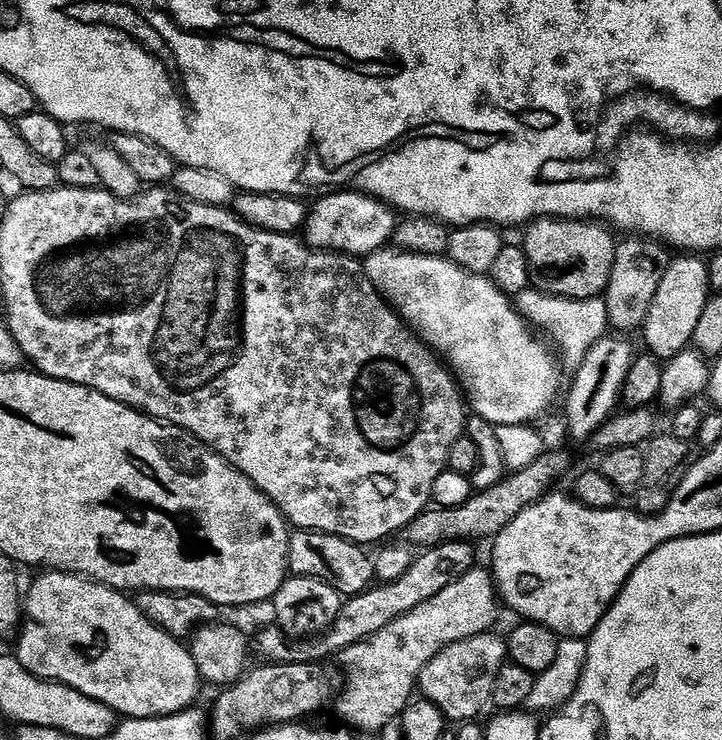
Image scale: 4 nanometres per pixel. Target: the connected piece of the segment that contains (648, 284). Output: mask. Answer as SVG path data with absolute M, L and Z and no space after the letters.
M624 238L616 245L614 270L610 270L610 282L602 293L608 311L608 323L617 333L632 334L644 323L650 310L650 302L654 302L654 294L658 294L658 286L662 278L666 278L668 265L674 256L659 239L656 238Z

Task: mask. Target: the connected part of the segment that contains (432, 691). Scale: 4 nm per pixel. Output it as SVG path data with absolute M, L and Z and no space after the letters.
M483 632L469 640L448 644L422 670L418 692L423 699L434 702L444 716L455 722L472 722L484 707L491 705L492 691L499 671L509 659L508 645L503 635Z

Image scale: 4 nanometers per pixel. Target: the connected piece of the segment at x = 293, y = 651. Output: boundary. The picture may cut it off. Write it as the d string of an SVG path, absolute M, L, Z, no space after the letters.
M451 540L445 544L439 544L433 548L421 551L416 561L402 574L402 578L394 578L387 582L377 583L365 592L356 596L349 596L343 601L341 612L332 625L317 635L293 638L279 626L264 628L260 637L255 637L254 644L260 647L260 652L265 661L280 663L314 663L326 661L327 656L335 657L345 652L361 640L369 640L378 630L390 626L399 616L405 616L410 610L417 608L422 602L434 598L441 590L446 590L450 582L462 578L471 568L477 567L476 552L471 548L472 544L467 540Z

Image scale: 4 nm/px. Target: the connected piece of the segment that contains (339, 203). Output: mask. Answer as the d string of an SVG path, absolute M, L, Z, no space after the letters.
M332 190L329 192L332 193L322 197L316 205L313 203L308 209L308 217L302 229L302 239L305 244L311 245L312 248L321 248L324 252L342 252L347 256L363 258L369 256L371 252L385 247L395 237L398 216L392 205L376 199L375 196L370 196L366 192L355 190Z

